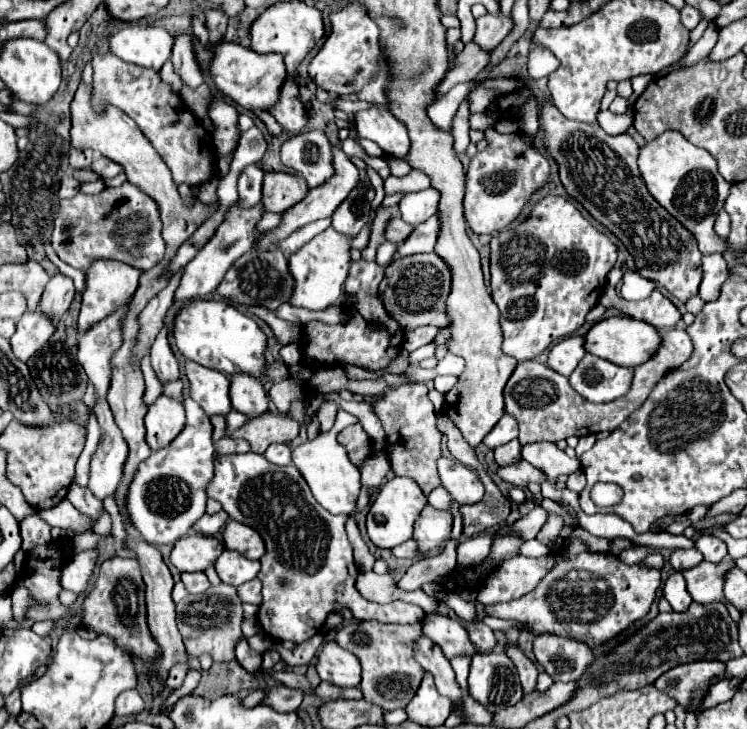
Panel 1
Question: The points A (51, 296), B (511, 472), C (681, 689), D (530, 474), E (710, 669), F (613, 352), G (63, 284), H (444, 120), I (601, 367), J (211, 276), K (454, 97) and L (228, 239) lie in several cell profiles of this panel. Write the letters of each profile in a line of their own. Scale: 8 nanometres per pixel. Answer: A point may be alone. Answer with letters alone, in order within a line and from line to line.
A G
B D
C E
F
H K
I
J L

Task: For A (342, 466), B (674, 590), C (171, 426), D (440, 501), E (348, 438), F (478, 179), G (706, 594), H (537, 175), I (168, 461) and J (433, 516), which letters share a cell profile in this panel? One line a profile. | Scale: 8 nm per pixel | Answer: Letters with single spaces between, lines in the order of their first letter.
A
B
C
D
E
F H
G
I
J

